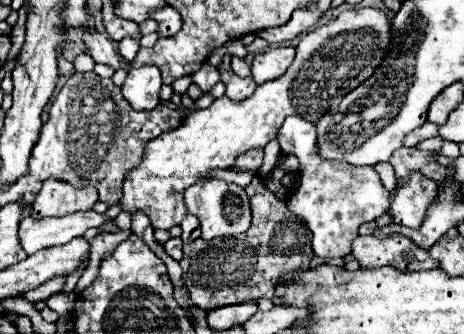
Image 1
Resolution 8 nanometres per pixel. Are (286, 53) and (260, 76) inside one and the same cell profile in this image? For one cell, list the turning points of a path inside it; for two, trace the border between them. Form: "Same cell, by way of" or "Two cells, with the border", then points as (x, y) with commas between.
Same cell, by way of (270, 60)

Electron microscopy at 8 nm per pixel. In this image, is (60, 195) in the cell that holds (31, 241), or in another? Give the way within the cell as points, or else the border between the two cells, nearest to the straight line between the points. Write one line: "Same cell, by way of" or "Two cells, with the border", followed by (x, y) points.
Two cells, with the border (32, 215), (34, 218), (62, 217), (79, 211), (86, 211), (92, 209)

